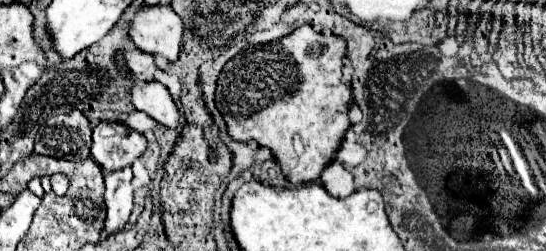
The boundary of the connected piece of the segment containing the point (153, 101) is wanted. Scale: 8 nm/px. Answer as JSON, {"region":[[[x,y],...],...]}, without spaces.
{"region":[[[147,82],[135,86],[131,90],[133,106],[145,114],[149,114],[159,124],[179,130],[181,128],[181,114],[177,104],[173,102],[169,90],[161,82]]]}

